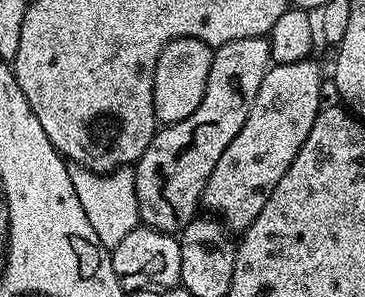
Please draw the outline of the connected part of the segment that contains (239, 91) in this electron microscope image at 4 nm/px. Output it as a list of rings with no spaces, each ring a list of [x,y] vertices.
[[[255,35],[235,39],[215,48],[206,93],[198,109],[182,121],[161,126],[134,165],[143,226],[169,233],[179,232],[187,226],[190,220],[188,206],[192,199],[201,198],[201,185],[208,180],[210,173],[214,173],[218,157],[226,153],[226,145],[230,145],[230,141],[238,137],[238,129],[246,125],[246,117],[258,97],[258,85],[262,85],[262,77],[269,66],[270,52],[264,37]]]

